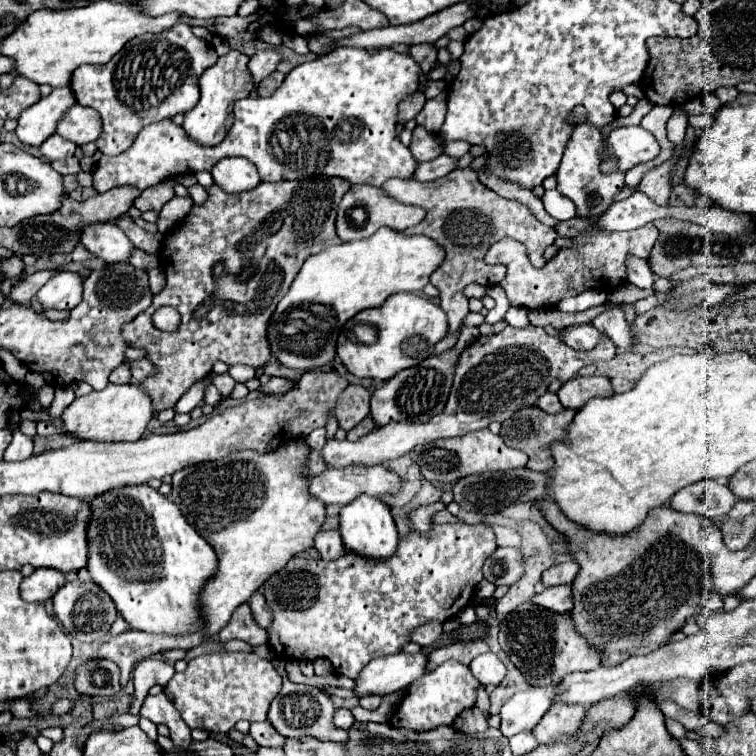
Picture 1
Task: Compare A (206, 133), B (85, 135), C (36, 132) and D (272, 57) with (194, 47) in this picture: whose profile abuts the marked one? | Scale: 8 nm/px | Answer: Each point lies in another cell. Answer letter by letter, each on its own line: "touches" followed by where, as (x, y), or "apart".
A: touches (198, 85)
B: touches (100, 117)
C: touches (73, 93)
D: apart

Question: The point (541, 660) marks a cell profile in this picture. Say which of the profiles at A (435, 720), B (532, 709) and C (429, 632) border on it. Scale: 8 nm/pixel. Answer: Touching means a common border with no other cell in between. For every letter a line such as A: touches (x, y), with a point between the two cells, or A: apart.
A: apart
B: touches (545, 684)
C: apart

